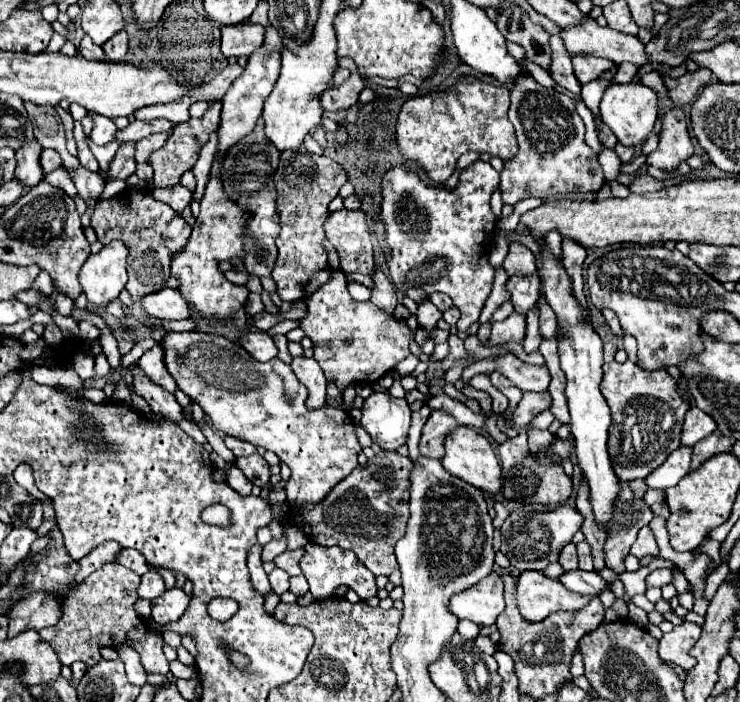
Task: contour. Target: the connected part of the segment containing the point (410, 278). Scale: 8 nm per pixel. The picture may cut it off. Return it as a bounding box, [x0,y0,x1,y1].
[381,160,499,332]

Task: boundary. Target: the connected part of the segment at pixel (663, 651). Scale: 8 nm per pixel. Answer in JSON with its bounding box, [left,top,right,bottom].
[659,622,701,670]

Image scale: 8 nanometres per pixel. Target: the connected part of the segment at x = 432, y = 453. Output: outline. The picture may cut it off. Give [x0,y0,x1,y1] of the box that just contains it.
[419,410,457,458]

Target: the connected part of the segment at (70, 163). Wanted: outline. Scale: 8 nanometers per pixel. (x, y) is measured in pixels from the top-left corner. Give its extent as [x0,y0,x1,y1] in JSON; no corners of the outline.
[25,104,80,168]

